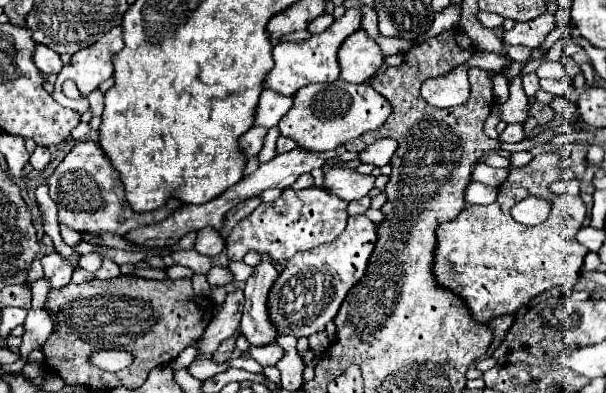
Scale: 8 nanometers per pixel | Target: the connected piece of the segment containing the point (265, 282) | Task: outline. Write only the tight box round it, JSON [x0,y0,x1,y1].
[241,256,279,346]

